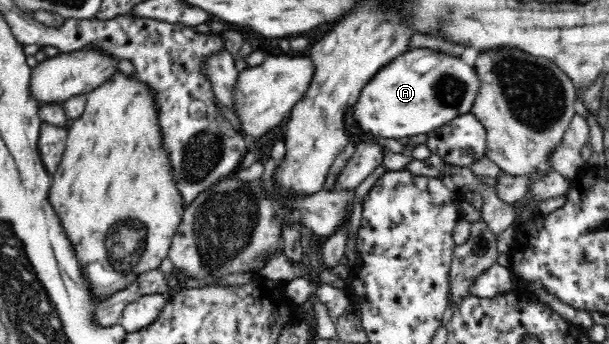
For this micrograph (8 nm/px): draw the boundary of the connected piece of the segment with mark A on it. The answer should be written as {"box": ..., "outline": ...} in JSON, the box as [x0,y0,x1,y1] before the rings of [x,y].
{"box":[353,48,480,139],"outline":[[[432,48],[411,49],[367,82],[354,105],[353,116],[361,128],[374,137],[400,139],[427,135],[454,118],[470,113],[480,85],[475,65],[470,66],[462,57]]]}

